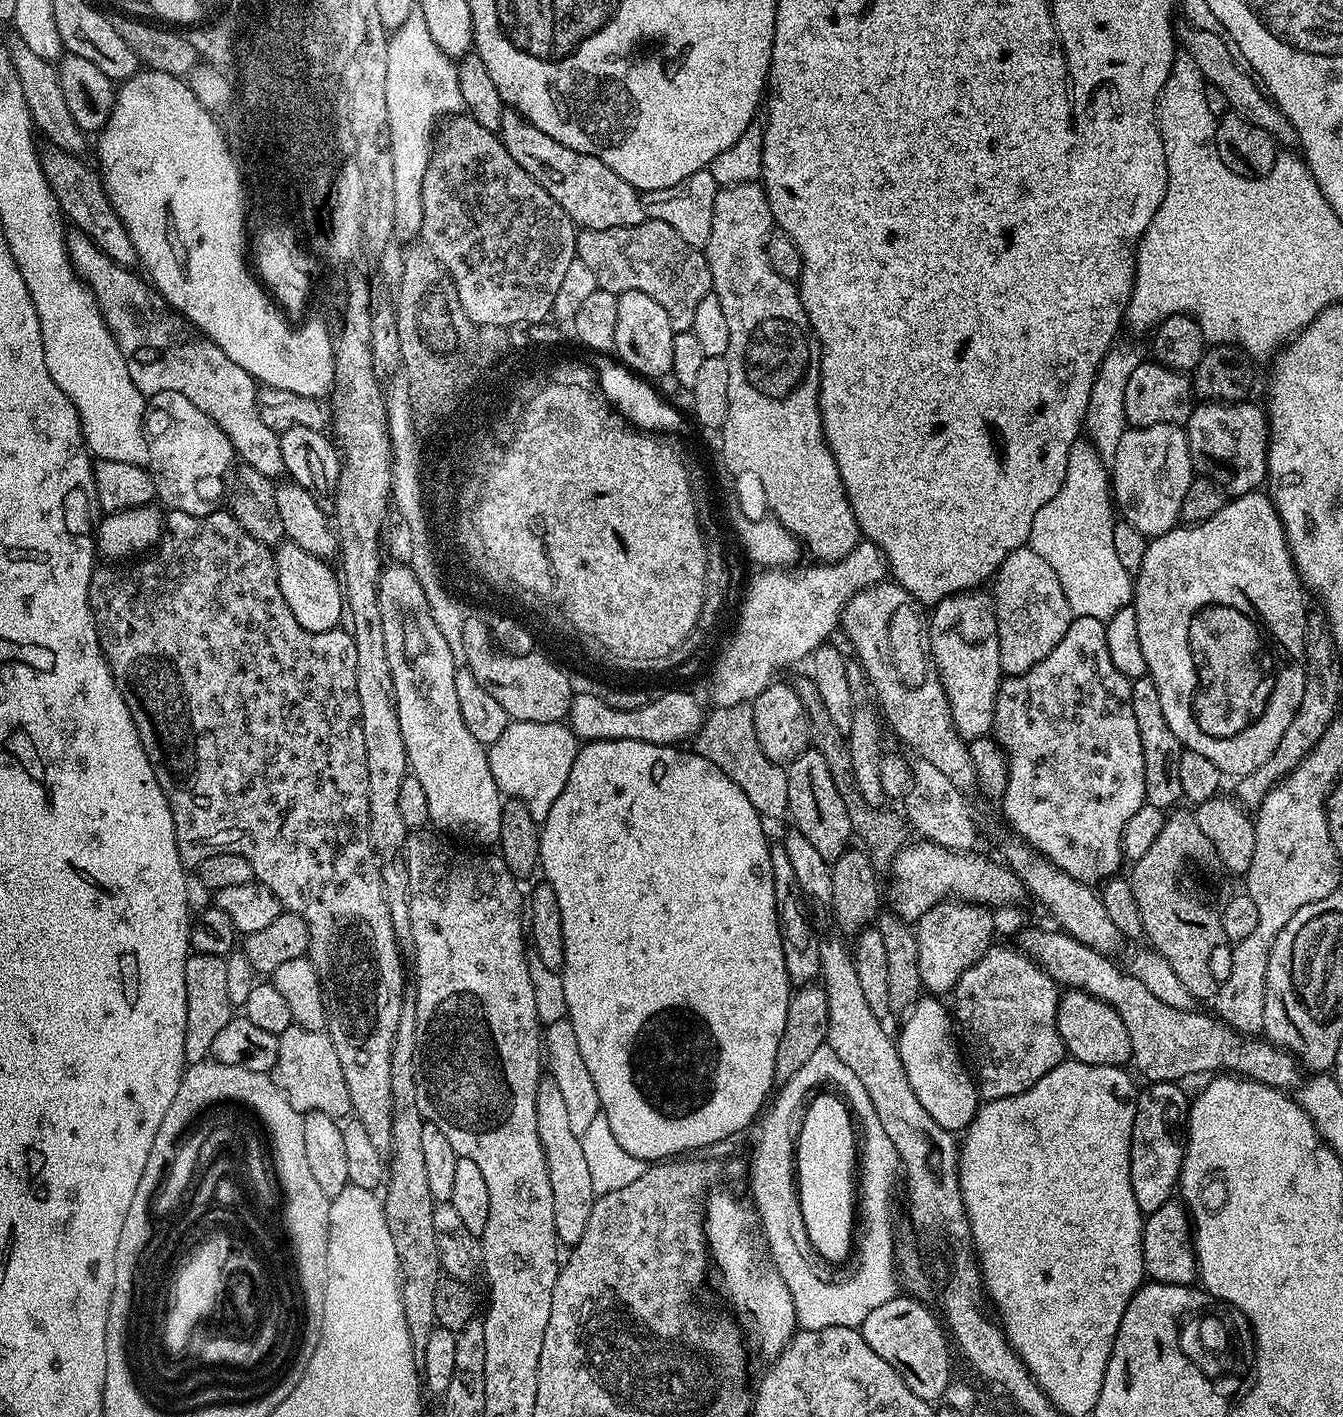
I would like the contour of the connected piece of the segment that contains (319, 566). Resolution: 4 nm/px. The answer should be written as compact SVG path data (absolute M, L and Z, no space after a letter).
M284 542L275 549L276 569L278 570L278 586L282 590L282 598L286 598L286 606L290 606L290 614L298 618L298 626L311 632L330 632L346 612L341 581L327 560L319 560L297 544Z

